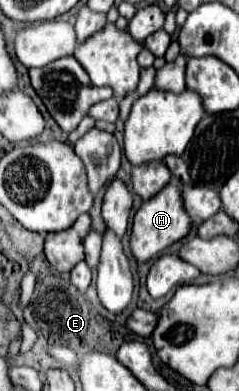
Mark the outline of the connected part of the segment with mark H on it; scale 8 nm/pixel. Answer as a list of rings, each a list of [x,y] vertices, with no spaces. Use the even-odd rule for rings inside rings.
[[[169,182],[153,198],[145,200],[141,204],[141,208],[135,212],[133,234],[131,234],[131,250],[137,258],[137,262],[145,262],[145,260],[157,256],[157,252],[165,250],[173,242],[179,242],[181,238],[185,238],[189,234],[189,230],[191,230],[191,218],[187,216],[185,208],[183,208],[181,188],[175,186],[173,182]]]

